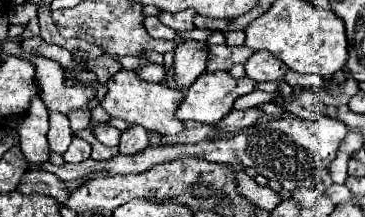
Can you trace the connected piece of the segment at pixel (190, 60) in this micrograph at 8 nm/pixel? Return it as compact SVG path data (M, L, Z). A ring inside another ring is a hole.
M183 41L175 47L175 83L189 87L207 65L207 43L205 41Z

